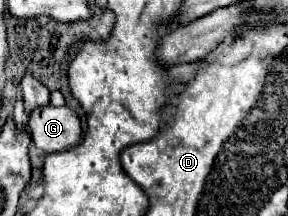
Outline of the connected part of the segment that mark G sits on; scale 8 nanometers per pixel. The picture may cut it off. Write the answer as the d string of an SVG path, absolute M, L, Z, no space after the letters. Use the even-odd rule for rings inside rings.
M43 106L29 114L31 138L43 152L63 152L81 140L81 120L69 106Z

